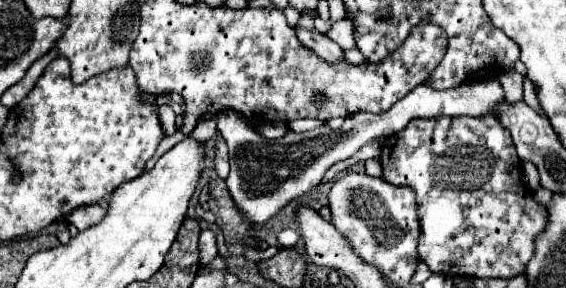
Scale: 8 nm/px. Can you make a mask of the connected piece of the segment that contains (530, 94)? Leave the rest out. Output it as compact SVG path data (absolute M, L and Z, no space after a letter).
M527 77L524 78L523 82L523 99L529 106L531 106L531 108L537 110L537 112L539 112L542 116L545 116L547 118L547 115L545 114L544 110L539 104L535 87Z

